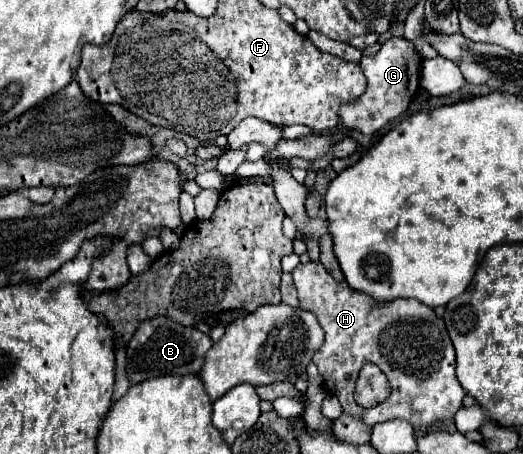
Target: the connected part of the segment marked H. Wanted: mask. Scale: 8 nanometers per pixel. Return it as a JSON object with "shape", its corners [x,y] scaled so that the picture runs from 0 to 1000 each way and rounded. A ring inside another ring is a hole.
{"shape":[[[616,577],[570,581],[558,612],[574,678],[604,692],[620,722],[620,753],[600,775],[597,797],[620,828],[623,859],[650,881],[658,907],[696,921],[707,938],[772,921],[792,943],[818,943],[834,925],[868,921],[872,903],[883,899],[891,863],[872,837],[872,784],[849,705],[822,674],[772,656],[727,670],[707,648],[677,639],[662,617],[639,617]],[[700,797],[723,802],[738,819],[750,855],[742,881],[707,903],[685,899],[673,877],[685,819]]]}

